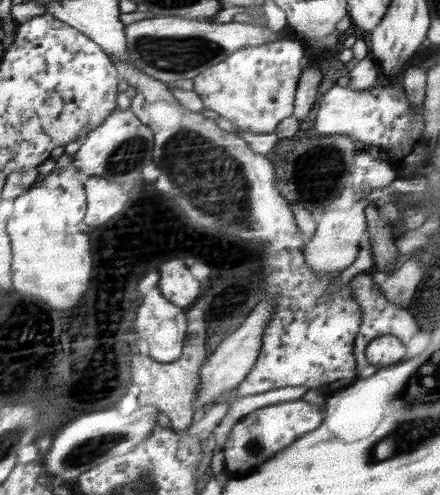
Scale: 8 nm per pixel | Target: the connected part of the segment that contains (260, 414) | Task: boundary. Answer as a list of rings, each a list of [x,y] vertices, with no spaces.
[[[291,400],[264,406],[241,418],[241,421],[234,425],[230,437],[222,446],[225,471],[230,475],[230,479],[236,479],[238,472],[246,474],[263,466],[270,457],[292,444],[299,436],[316,430],[322,422],[320,407],[312,403],[308,404],[304,400]]]

